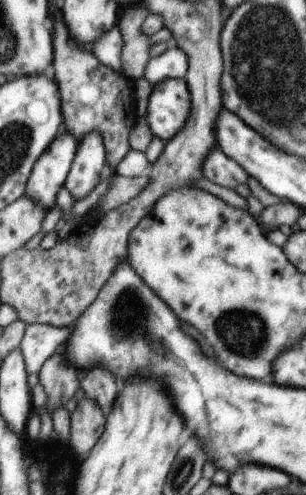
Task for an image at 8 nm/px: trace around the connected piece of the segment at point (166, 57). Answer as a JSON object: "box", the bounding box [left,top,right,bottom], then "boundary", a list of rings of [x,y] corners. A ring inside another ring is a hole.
{"box":[143,44,187,85],"boundary":[[[167,44],[167,48],[159,56],[149,57],[144,68],[143,79],[152,85],[170,78],[184,78],[187,60],[186,53],[181,52],[175,44]]]}

